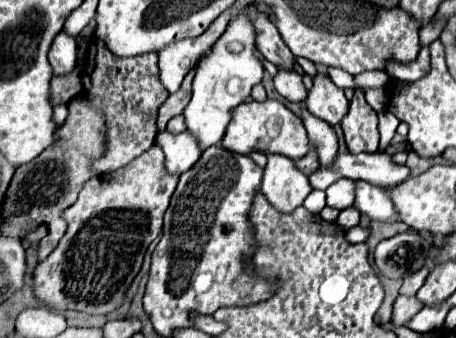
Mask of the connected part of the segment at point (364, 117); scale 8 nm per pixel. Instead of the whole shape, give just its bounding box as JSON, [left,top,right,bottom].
[341,90,379,152]

